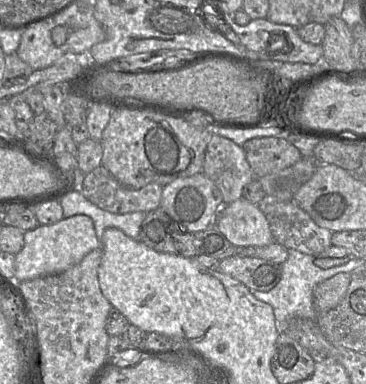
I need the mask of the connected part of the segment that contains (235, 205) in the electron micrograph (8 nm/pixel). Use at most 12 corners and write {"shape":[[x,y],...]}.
{"shape":[[243,197],[215,227],[237,247],[274,242],[263,212]]}

